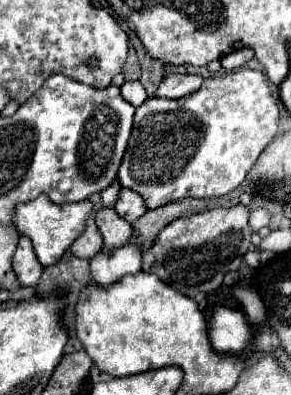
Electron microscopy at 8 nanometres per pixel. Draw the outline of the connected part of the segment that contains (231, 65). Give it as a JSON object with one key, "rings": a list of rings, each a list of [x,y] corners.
{"rings":[[[240,48],[240,50],[230,52],[228,56],[224,56],[220,62],[222,62],[222,68],[230,72],[230,70],[238,70],[238,68],[246,66],[246,62],[252,60],[252,58],[254,58],[252,48]]]}

